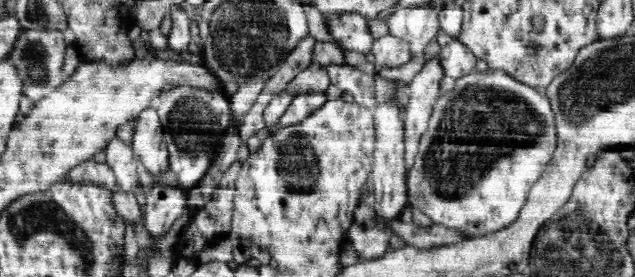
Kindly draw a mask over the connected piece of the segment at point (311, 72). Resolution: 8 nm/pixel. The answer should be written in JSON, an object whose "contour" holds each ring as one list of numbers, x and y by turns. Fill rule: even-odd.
{"contour":[[314,62,285,82,285,86,277,94,287,93,294,97,298,94,324,93,330,85,327,71,319,62]]}

